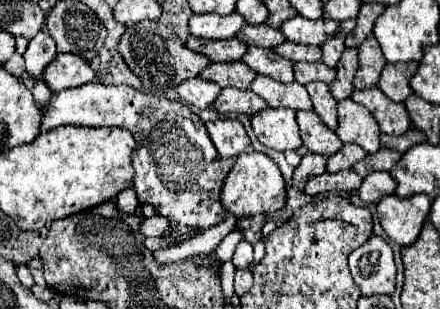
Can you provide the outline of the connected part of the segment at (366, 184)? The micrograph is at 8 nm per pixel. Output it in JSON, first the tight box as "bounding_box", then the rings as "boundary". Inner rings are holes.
{"bounding_box":[359,172,395,204],"boundary":[[[371,172],[363,178],[359,188],[359,198],[363,202],[375,204],[387,194],[395,194],[395,180],[389,176],[389,172]]]}

